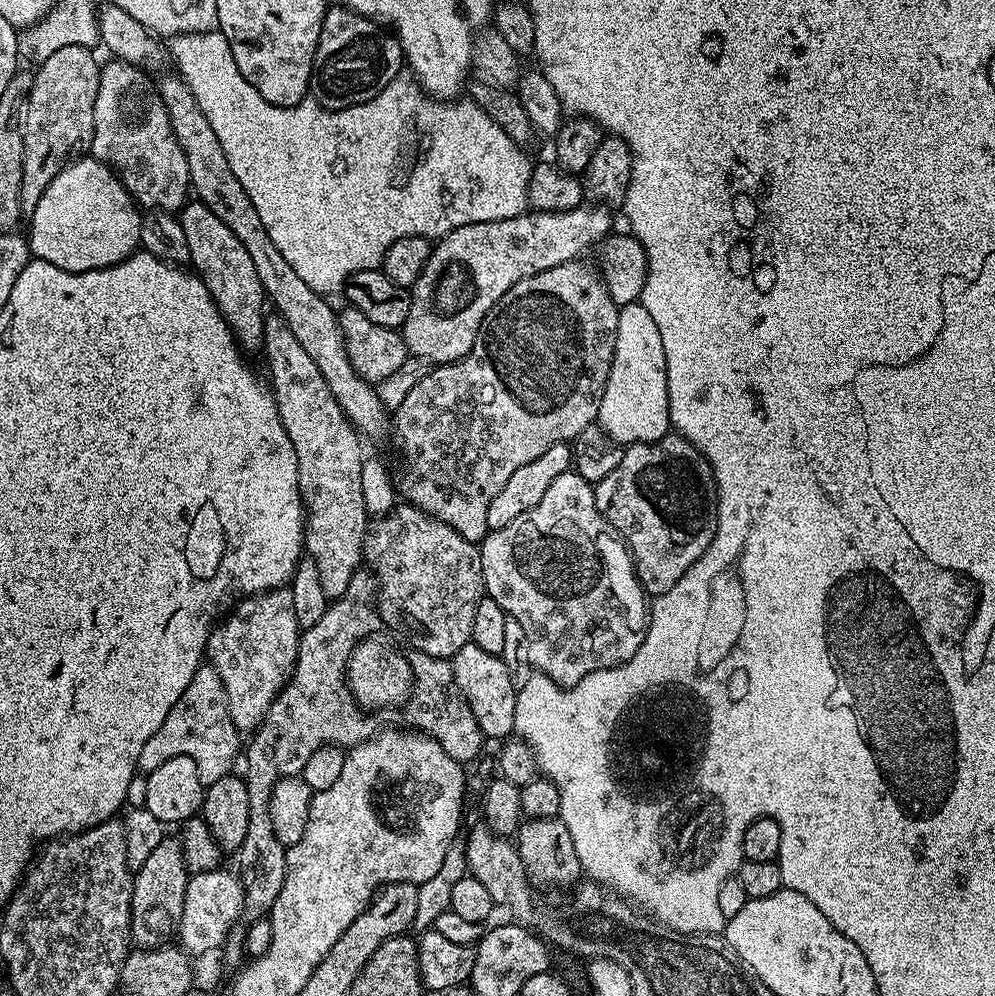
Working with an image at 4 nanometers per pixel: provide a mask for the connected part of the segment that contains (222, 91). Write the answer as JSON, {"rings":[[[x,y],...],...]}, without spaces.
{"rings":[[[218,30],[210,32],[181,32],[167,41],[166,51],[178,69],[181,80],[190,86],[194,98],[199,104],[203,100],[252,100],[256,91],[246,78],[242,78],[242,70],[238,70],[238,62],[234,62],[234,54],[230,50],[230,42]]]}

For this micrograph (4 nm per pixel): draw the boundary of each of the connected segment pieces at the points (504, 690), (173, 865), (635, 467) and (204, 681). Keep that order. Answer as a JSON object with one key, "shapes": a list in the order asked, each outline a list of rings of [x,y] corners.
{"shapes":[[[[469,642],[450,657],[454,670],[454,682],[458,682],[458,690],[470,702],[470,710],[474,710],[474,718],[478,718],[478,726],[486,738],[503,741],[516,731],[514,726],[514,706],[518,689],[510,678],[510,670],[506,670],[506,662],[500,656],[486,654],[486,650]]],[[[168,834],[158,847],[142,862],[142,866],[135,869],[132,877],[132,901],[130,902],[130,926],[132,927],[133,945],[142,948],[159,948],[167,945],[168,940],[177,933],[182,918],[182,902],[186,902],[186,886],[189,878],[188,867],[184,865],[184,852],[180,849],[180,841],[175,835]]],[[[669,434],[654,442],[627,445],[622,454],[622,462],[618,462],[618,467],[611,474],[606,474],[606,478],[602,478],[602,482],[598,482],[594,487],[596,489],[598,510],[608,519],[608,524],[613,532],[628,545],[628,550],[632,553],[632,564],[636,568],[636,577],[640,579],[640,585],[644,587],[644,591],[649,597],[655,598],[666,590],[670,590],[670,586],[674,586],[674,582],[678,582],[678,578],[682,578],[682,574],[686,574],[686,570],[690,570],[690,566],[694,566],[694,562],[698,562],[698,558],[702,558],[702,554],[708,549],[710,542],[714,538],[716,533],[716,515],[718,514],[716,479],[712,473],[710,462],[685,436]]],[[[204,662],[194,674],[194,678],[190,678],[190,686],[182,690],[182,698],[178,698],[178,702],[170,706],[170,714],[166,714],[166,722],[162,722],[154,738],[150,738],[146,746],[142,746],[138,769],[141,773],[147,774],[158,770],[162,762],[170,762],[170,758],[179,756],[194,758],[194,766],[198,766],[198,774],[207,786],[218,782],[218,778],[229,775],[233,771],[232,763],[238,760],[241,752],[242,734],[230,718],[222,678],[218,678],[211,664]]]]}

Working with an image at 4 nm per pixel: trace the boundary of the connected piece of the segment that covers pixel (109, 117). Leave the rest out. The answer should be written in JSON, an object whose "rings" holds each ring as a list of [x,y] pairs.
{"rings":[[[115,58],[107,62],[109,64],[105,63],[100,70],[98,98],[94,102],[94,138],[90,149],[91,155],[115,172],[137,205],[157,212],[179,213],[190,196],[186,154],[174,134],[172,119],[160,100],[157,85],[143,68],[135,68],[132,64]]]}

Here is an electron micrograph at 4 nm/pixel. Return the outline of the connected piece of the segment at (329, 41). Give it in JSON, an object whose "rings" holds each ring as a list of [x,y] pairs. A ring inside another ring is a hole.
{"rings":[[[329,7],[324,14],[322,34],[312,63],[311,99],[324,108],[349,108],[385,91],[406,61],[399,40],[387,40],[383,31],[385,29],[368,16],[348,8]]]}

